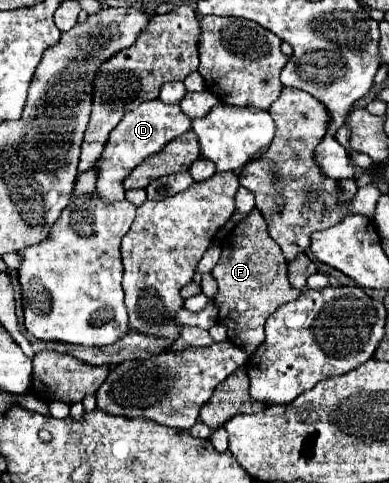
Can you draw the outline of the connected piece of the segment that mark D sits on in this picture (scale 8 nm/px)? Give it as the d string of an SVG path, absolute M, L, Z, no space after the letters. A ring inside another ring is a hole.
M159 99L141 103L137 109L127 113L119 121L115 131L111 131L109 141L105 145L105 151L103 151L103 155L99 159L99 165L97 165L97 169L99 169L97 171L97 195L99 195L99 199L103 199L105 203L123 201L125 199L125 187L123 187L125 177L137 165L141 165L147 157L155 155L169 141L173 141L175 137L183 135L189 129L191 129L191 119L181 111L181 107L161 103Z

